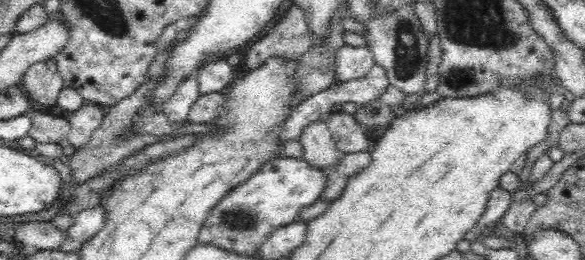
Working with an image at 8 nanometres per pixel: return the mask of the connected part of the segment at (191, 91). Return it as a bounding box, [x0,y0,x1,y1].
[163,77,201,122]

